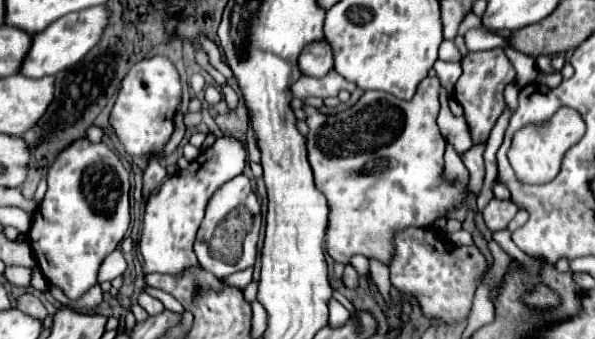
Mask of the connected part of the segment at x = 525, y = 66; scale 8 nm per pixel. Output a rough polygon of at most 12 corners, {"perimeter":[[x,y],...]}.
{"perimeter":[[505,49],[517,69],[519,87],[537,77],[535,61]]}

